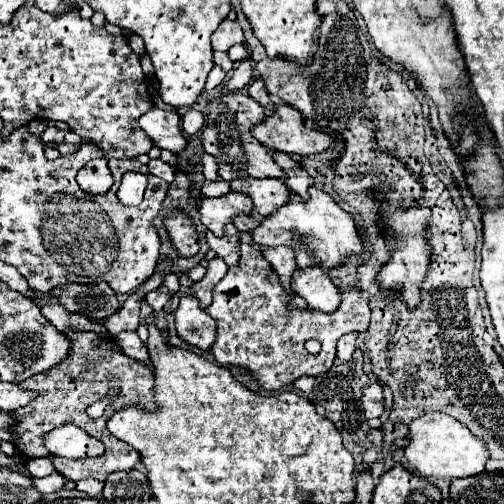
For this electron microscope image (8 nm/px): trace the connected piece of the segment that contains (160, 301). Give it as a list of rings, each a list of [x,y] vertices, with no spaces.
[[[158,288],[146,294],[146,302],[154,308],[154,310],[162,310],[164,304],[170,300],[170,292],[166,288]]]

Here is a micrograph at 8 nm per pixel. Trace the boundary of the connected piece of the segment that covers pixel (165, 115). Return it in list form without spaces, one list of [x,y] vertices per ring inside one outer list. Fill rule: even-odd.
[[[152,106],[140,116],[140,128],[154,140],[158,148],[178,154],[186,146],[184,132],[180,128],[180,116],[176,110],[162,110]]]

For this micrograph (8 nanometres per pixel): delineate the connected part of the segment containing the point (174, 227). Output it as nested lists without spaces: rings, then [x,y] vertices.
[[[172,212],[168,218],[164,218],[164,226],[170,232],[170,238],[178,252],[184,256],[194,256],[198,252],[198,234],[190,218],[182,212]]]

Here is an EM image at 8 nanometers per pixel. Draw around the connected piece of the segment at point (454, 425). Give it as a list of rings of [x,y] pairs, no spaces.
[[[426,412],[408,426],[408,446],[404,454],[410,462],[410,468],[422,478],[466,478],[484,472],[488,460],[488,450],[484,442],[478,440],[466,426],[456,422],[444,412]]]

